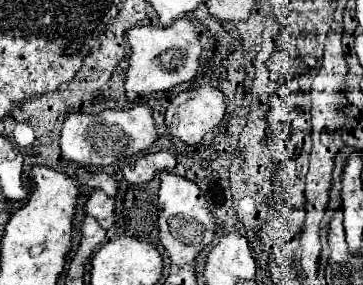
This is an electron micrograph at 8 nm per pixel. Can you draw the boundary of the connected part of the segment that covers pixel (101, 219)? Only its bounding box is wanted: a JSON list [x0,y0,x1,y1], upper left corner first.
[84,189,114,229]

